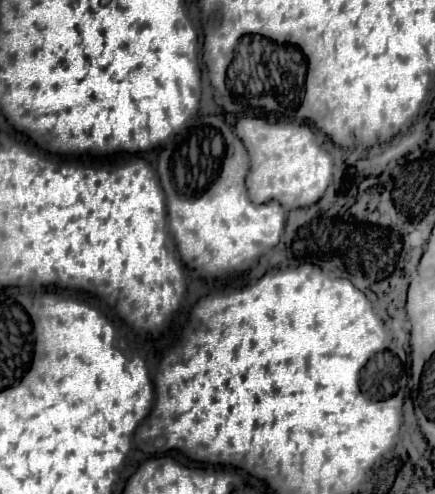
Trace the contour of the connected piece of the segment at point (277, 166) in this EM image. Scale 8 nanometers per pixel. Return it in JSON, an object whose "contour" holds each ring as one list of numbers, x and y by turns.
{"contour":[[240,116,234,130,250,154,246,188,256,204,276,200,286,210,292,210,316,204,322,198,332,180,332,158,320,148,310,126]]}

